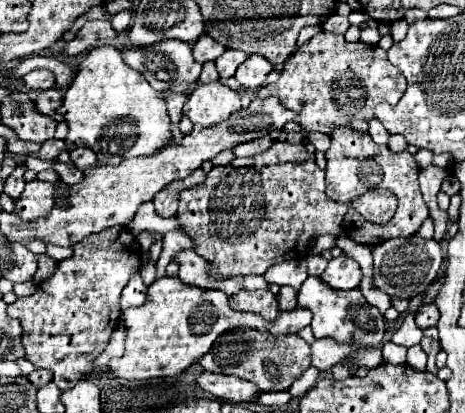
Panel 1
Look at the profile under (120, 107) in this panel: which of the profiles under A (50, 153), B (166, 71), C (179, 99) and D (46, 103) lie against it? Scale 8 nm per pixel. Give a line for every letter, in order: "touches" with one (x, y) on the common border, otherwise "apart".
A: touches (68, 144)
B: touches (139, 72)
C: touches (167, 109)
D: touches (60, 106)

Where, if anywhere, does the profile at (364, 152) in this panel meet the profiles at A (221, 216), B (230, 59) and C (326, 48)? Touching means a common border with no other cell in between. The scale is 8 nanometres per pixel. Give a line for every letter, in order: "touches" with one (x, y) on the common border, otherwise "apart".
A: touches (327, 195)
B: apart
C: touches (349, 128)

